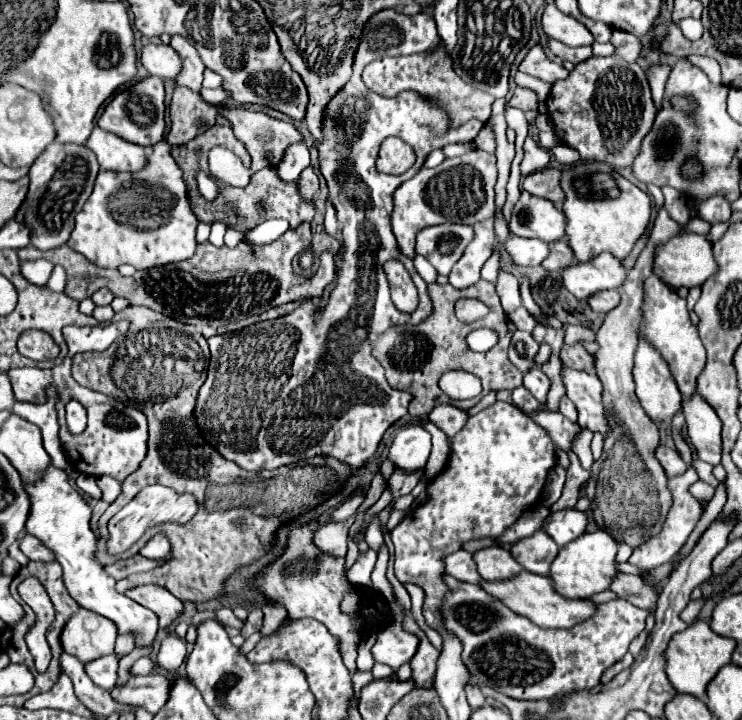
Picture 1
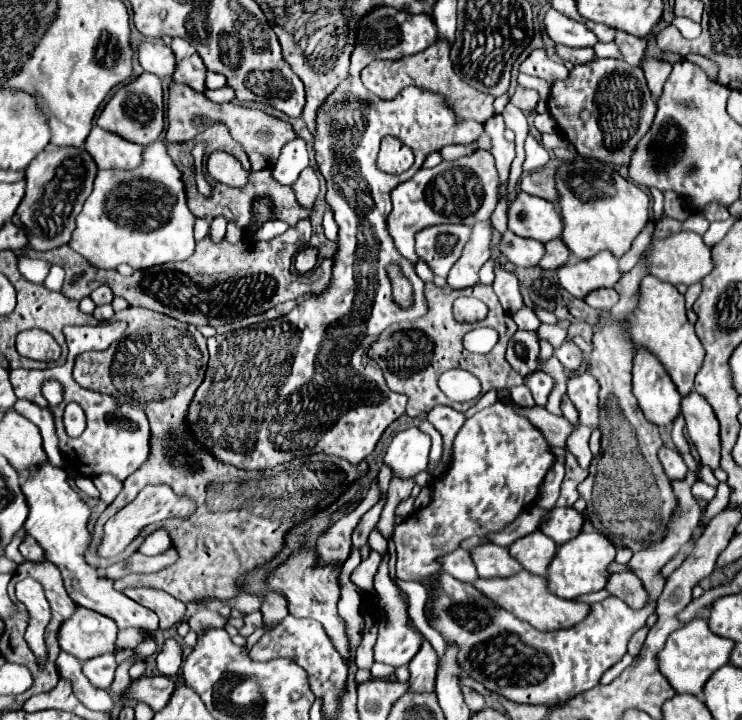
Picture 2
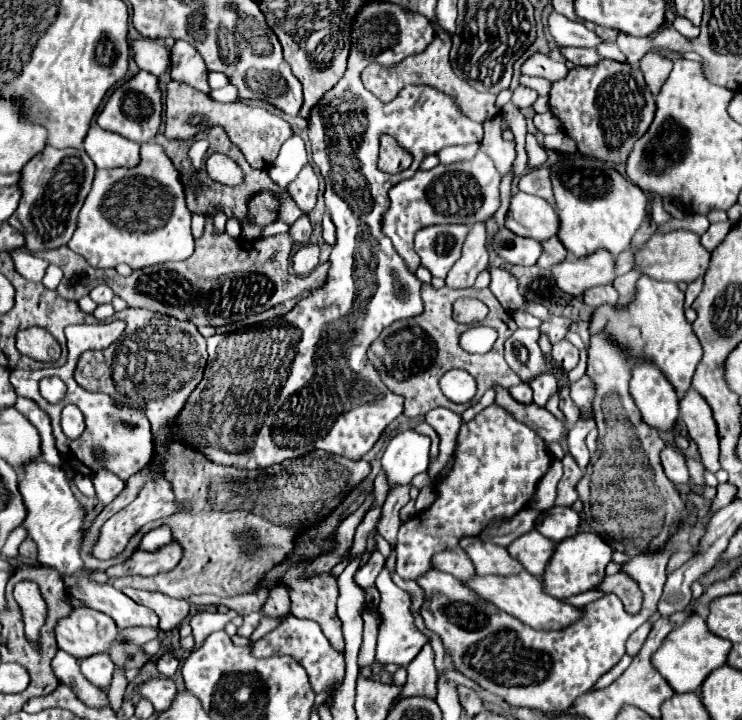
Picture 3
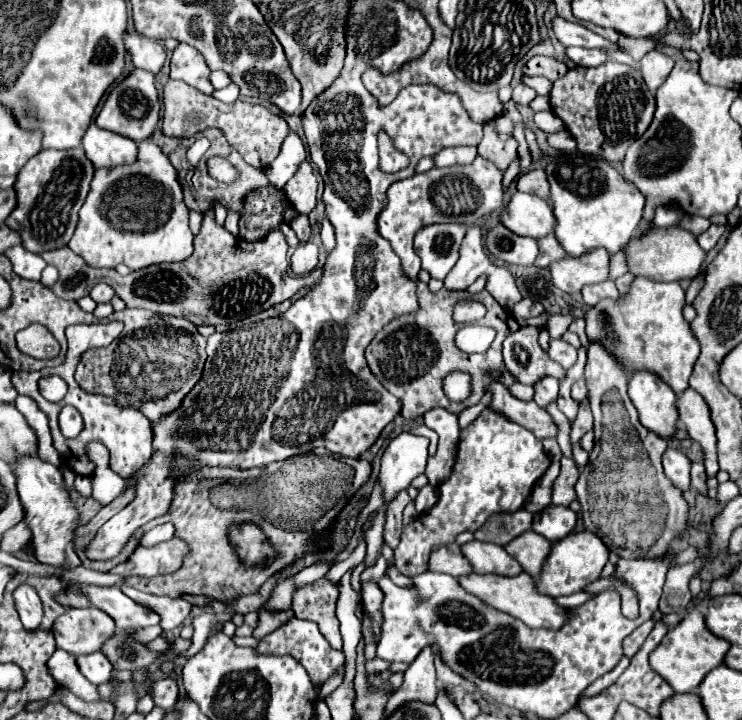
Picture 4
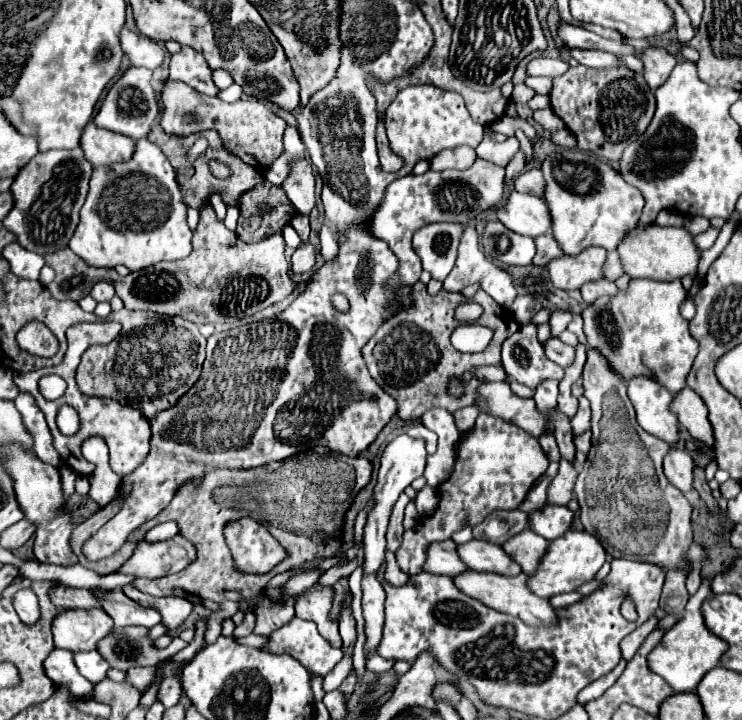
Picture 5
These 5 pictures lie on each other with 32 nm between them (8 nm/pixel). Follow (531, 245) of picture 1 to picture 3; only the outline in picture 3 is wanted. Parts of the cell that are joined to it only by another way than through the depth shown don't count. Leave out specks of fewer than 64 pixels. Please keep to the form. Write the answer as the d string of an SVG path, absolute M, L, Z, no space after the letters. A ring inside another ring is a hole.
M502 228L494 234L492 246L500 258L518 266L534 266L542 254L540 242L516 236L508 228Z

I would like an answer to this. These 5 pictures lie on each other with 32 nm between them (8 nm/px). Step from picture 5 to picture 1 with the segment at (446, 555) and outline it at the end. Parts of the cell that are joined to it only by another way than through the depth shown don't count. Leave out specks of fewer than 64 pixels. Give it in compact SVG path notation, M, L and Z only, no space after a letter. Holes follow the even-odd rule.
M460 550L460 552L454 552L452 556L448 556L446 572L464 582L474 582L474 584L482 582L482 576L476 570L476 562L472 560L472 554L466 550Z

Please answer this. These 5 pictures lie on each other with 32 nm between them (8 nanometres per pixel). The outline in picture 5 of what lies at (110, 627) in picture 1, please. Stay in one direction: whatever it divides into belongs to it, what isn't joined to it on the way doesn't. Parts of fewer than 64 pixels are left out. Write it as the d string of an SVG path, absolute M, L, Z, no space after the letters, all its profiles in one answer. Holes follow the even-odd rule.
M64 610L52 624L56 648L70 652L96 650L98 642L112 632L112 618L100 610Z

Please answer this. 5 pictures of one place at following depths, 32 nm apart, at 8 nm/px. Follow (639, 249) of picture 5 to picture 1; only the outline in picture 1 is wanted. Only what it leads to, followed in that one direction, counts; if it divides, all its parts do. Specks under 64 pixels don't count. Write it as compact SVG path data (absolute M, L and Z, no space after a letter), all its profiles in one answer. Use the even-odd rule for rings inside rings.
M686 232L686 234L674 236L656 254L656 274L666 284L670 284L674 288L680 288L680 286L686 286L686 288L702 286L716 272L718 272L718 264L716 264L714 256L712 256L712 244L706 240L706 236L700 236L700 234L694 234L694 232Z

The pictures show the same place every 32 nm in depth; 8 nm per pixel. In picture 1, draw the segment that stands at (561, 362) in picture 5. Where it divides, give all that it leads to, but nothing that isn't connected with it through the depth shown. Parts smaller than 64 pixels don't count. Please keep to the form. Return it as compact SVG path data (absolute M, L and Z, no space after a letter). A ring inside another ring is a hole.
M564 346L564 352L560 352L560 358L578 370L586 370L586 372L594 372L594 354L586 352L582 346Z

